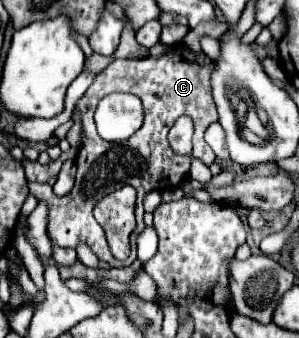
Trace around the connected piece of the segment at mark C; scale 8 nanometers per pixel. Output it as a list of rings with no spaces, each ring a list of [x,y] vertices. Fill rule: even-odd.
[[[176,45],[176,47],[172,47],[166,55],[162,55],[162,57],[158,57],[158,59],[154,59],[154,57],[146,57],[146,59],[114,59],[102,73],[98,73],[98,77],[96,77],[96,81],[92,83],[92,87],[84,93],[84,97],[76,103],[76,109],[80,111],[80,119],[82,119],[82,125],[84,125],[84,133],[82,133],[82,145],[80,145],[80,151],[78,151],[78,155],[76,155],[76,167],[78,167],[78,173],[76,173],[76,183],[74,183],[74,187],[72,187],[72,191],[68,193],[68,195],[64,195],[63,197],[57,197],[51,186],[49,184],[41,184],[36,182],[28,182],[29,191],[32,191],[38,199],[46,199],[48,201],[48,205],[50,205],[50,211],[48,211],[48,235],[50,235],[50,239],[56,243],[56,245],[60,245],[60,247],[72,247],[72,249],[76,249],[76,245],[78,243],[88,243],[90,247],[92,247],[92,251],[98,255],[98,259],[100,261],[106,261],[110,267],[122,267],[122,265],[132,265],[134,261],[137,259],[137,245],[136,239],[138,238],[138,233],[144,229],[144,221],[142,221],[142,215],[144,215],[144,207],[142,207],[142,197],[144,197],[144,193],[148,193],[148,191],[152,191],[152,189],[168,189],[168,187],[178,187],[180,185],[180,181],[184,181],[184,175],[188,175],[188,169],[190,169],[190,161],[192,161],[192,157],[190,155],[194,155],[194,157],[198,157],[200,161],[204,161],[206,165],[210,165],[212,161],[214,161],[214,151],[206,145],[206,141],[204,141],[204,131],[208,129],[208,125],[210,123],[218,121],[218,113],[216,113],[216,105],[214,105],[214,99],[212,99],[212,87],[210,87],[210,75],[212,75],[212,71],[214,71],[214,63],[212,63],[212,59],[208,59],[204,53],[192,53],[188,47],[184,47],[184,45]],[[114,91],[122,91],[122,93],[134,93],[136,97],[140,97],[140,101],[142,101],[142,105],[144,105],[144,125],[140,127],[140,131],[134,135],[134,137],[130,137],[128,141],[124,141],[124,143],[120,143],[120,145],[110,145],[110,143],[106,143],[104,139],[100,139],[100,135],[96,133],[96,125],[94,125],[94,111],[96,111],[96,105],[98,105],[98,101],[102,99],[102,97],[106,97],[108,93],[114,93]],[[180,115],[187,115],[191,117],[194,122],[194,135],[193,135],[193,152],[190,155],[178,155],[178,153],[174,153],[172,149],[170,149],[170,145],[168,145],[168,139],[166,139],[166,135],[168,135],[168,131],[170,131],[170,127],[174,125],[174,121],[180,117]],[[122,185],[132,185],[136,190],[136,204],[135,204],[135,217],[136,217],[136,228],[133,231],[130,239],[131,253],[130,257],[128,257],[128,261],[116,261],[116,259],[112,259],[112,253],[110,253],[110,249],[108,249],[108,243],[106,243],[106,235],[104,235],[104,229],[100,227],[100,223],[94,219],[94,215],[92,215],[92,209],[94,209],[94,205],[98,203],[98,199],[100,197],[104,197],[104,195],[108,195],[110,191],[114,191],[114,189],[118,189],[118,187],[122,187]]]

